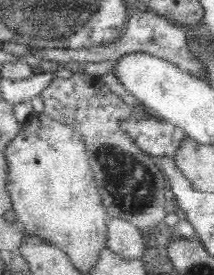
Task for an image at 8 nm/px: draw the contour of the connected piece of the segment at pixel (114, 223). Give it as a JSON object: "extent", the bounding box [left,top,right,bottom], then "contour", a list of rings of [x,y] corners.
{"extent":[106,216,145,259],"contour":[[[109,216],[106,223],[106,247],[120,256],[140,259],[145,249],[142,229],[116,216]]]}

